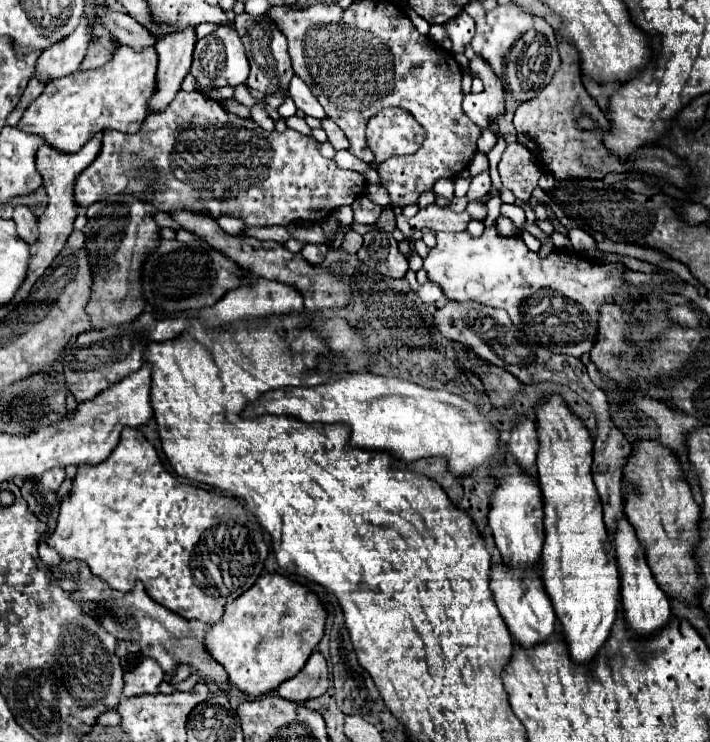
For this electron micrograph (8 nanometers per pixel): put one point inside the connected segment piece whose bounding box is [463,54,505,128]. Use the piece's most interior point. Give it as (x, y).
(480, 107)

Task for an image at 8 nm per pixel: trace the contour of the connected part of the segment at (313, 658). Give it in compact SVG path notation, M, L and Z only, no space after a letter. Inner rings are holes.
M315 650L309 656L309 660L303 666L303 670L297 676L289 678L287 682L283 682L277 688L277 694L287 698L287 700L293 700L293 702L305 702L309 698L323 696L327 692L327 686L329 686L327 662L321 656L321 652Z

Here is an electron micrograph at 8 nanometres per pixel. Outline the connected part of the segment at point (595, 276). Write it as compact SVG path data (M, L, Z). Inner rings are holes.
M487 226L479 238L469 236L467 232L447 234L437 232L437 244L429 250L429 256L423 260L423 268L431 282L437 282L443 288L443 294L455 302L477 302L493 308L507 310L515 328L533 344L549 348L551 352L569 354L581 358L585 352L591 352L597 340L599 328L599 308L609 304L609 296L625 292L627 284L623 274L627 266L621 262L593 262L577 258L567 252L551 252L547 258L539 258L531 252L521 238L503 238L497 234L495 226Z

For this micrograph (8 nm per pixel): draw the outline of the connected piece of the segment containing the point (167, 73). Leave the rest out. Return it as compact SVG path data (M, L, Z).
M185 26L183 30L157 38L155 50L159 54L159 92L155 92L155 96L151 98L151 110L157 112L175 98L175 92L181 88L183 78L189 74L195 42L195 26Z

